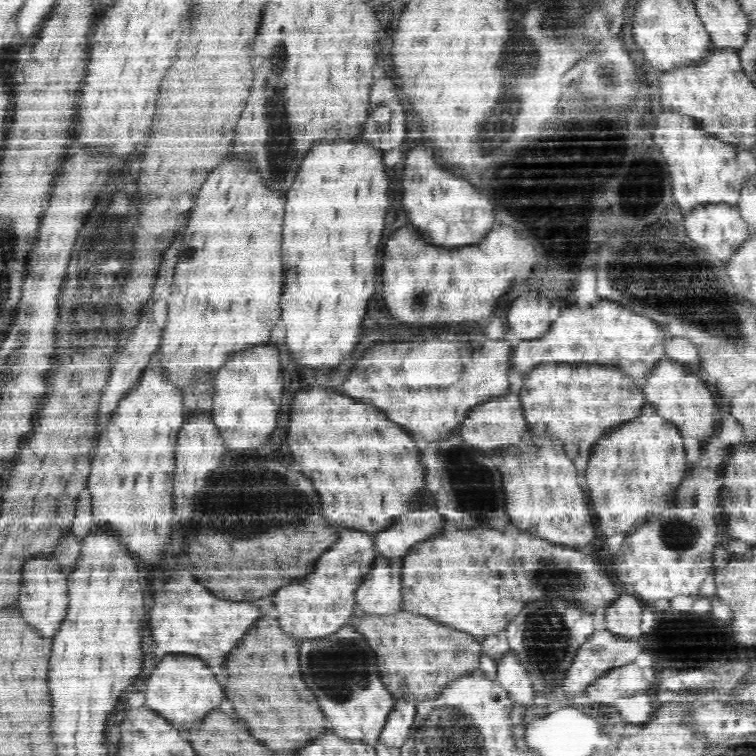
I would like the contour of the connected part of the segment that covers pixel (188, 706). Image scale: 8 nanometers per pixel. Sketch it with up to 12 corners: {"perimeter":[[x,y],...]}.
{"perimeter":[[166,656],[146,704],[194,728],[226,698],[204,660]]}

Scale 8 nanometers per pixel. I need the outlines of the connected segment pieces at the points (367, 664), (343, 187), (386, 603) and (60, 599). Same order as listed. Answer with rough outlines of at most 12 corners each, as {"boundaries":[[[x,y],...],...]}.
{"boundaries":[[[358,630],[302,640],[339,738],[376,745],[396,698]],[[316,146],[288,192],[292,362],[360,342],[388,208],[380,154]],[[378,558],[356,591],[363,615],[403,611],[403,563]],[[52,557],[24,570],[20,614],[55,640],[70,610],[67,577]]]}

